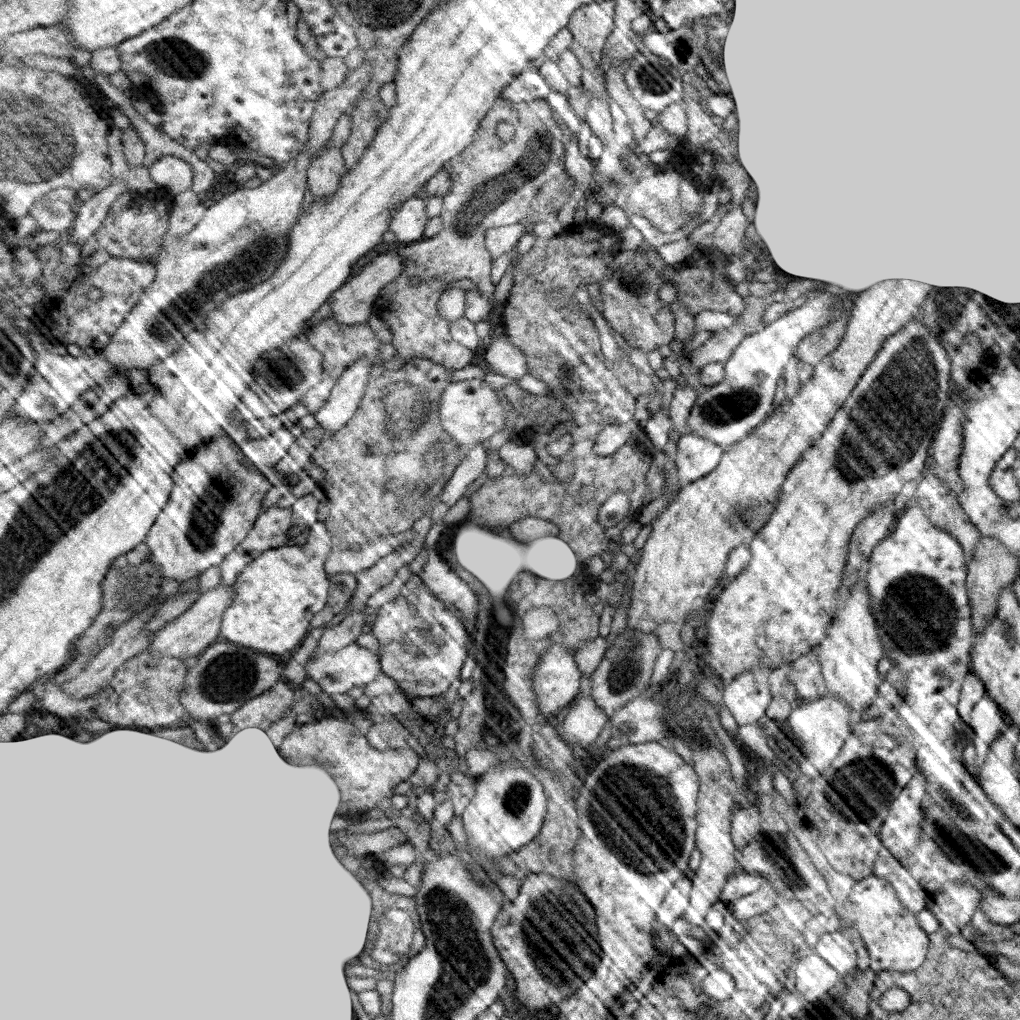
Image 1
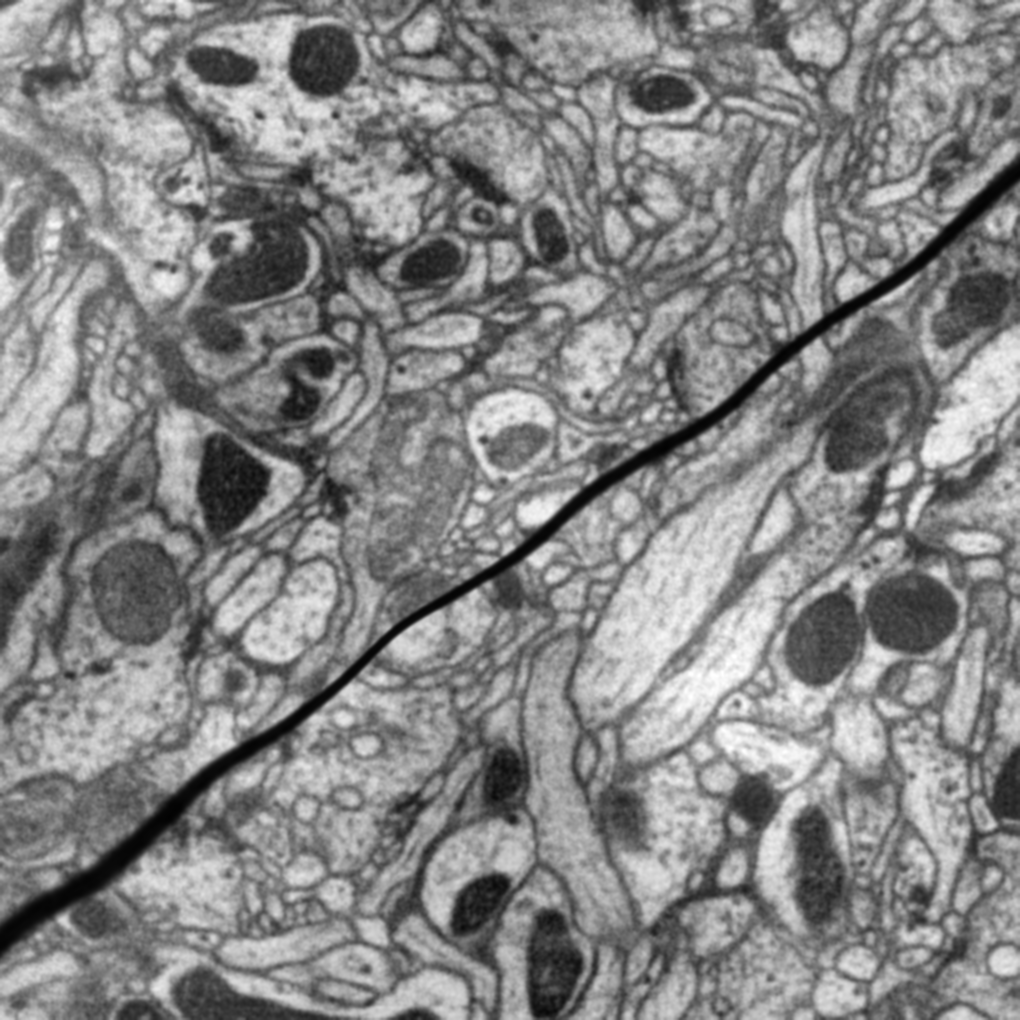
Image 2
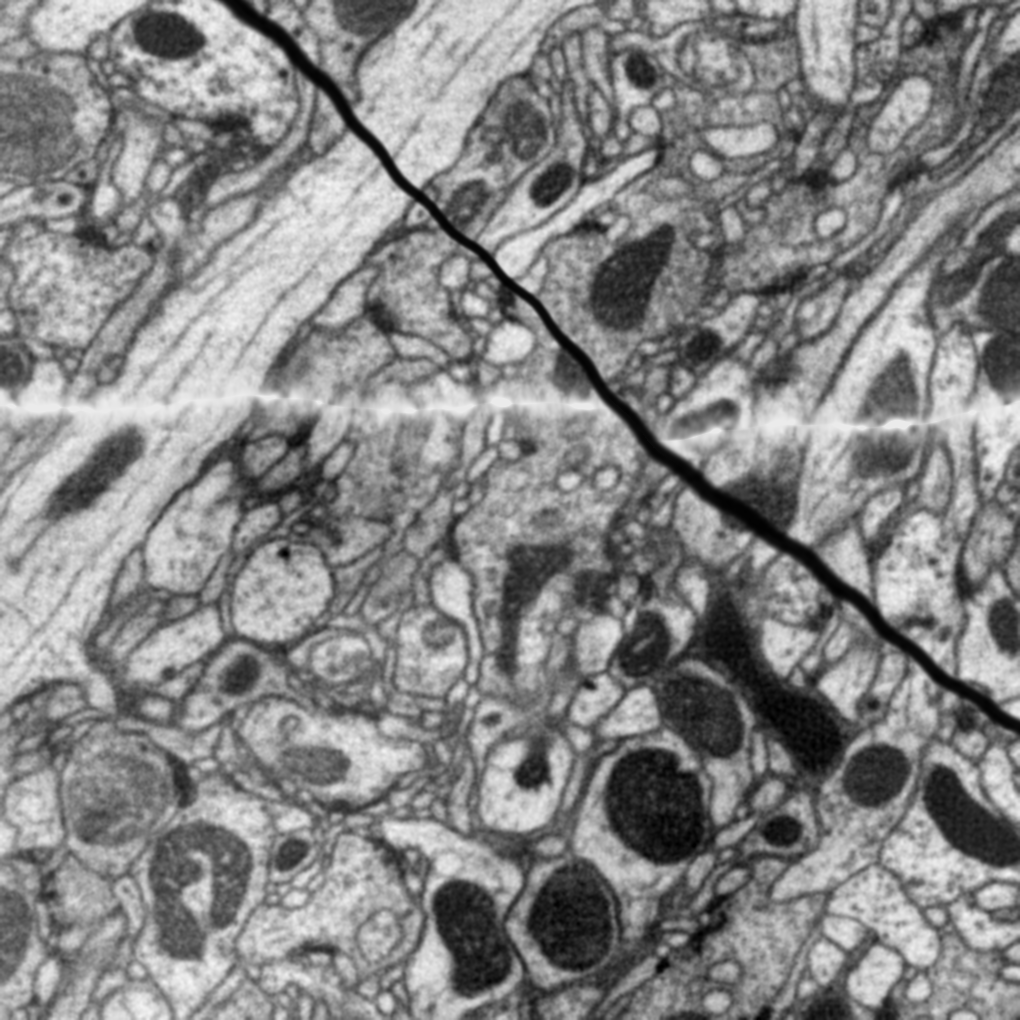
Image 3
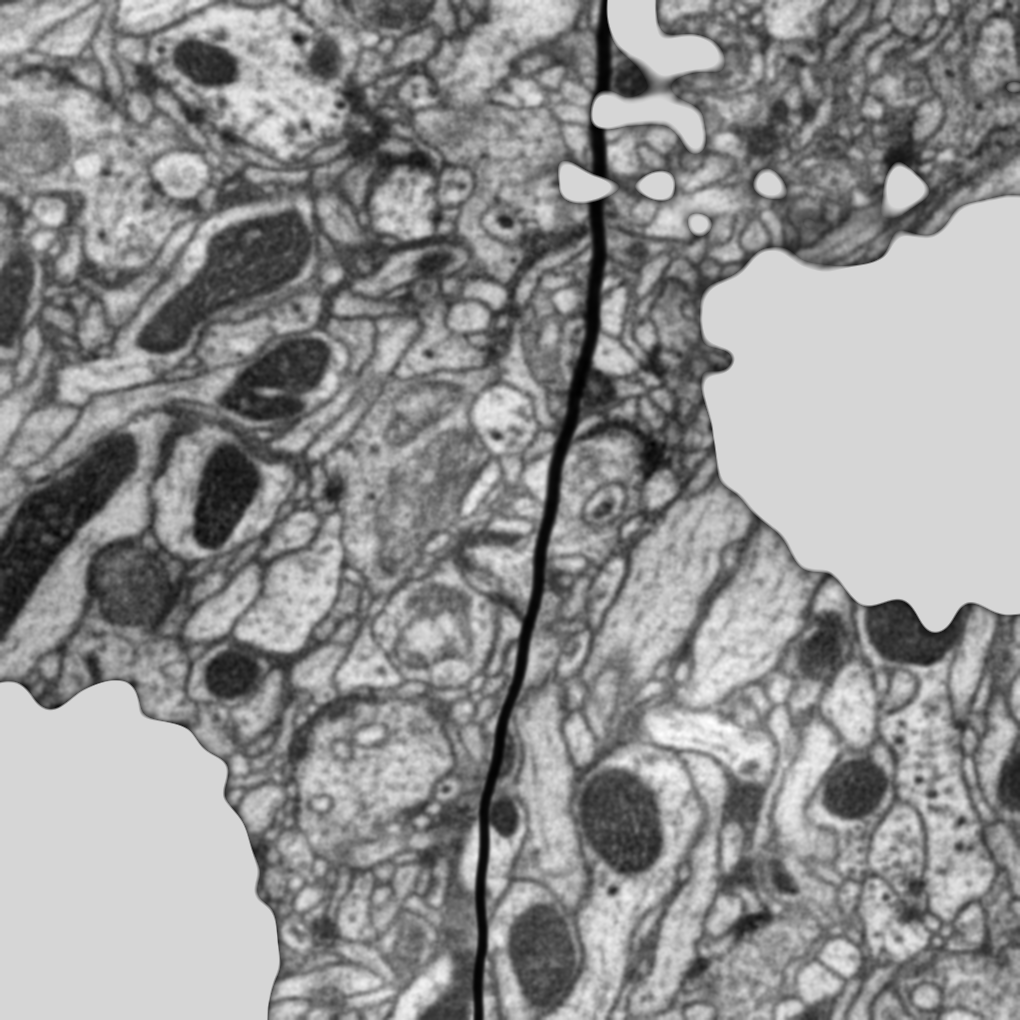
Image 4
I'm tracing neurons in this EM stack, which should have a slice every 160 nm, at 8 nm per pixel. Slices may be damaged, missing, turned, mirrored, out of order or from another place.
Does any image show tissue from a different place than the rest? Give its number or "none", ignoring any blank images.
none

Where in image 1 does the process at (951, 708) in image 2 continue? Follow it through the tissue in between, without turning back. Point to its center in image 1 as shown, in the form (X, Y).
(992, 568)

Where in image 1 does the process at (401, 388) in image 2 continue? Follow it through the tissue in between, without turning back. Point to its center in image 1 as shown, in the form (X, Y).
(496, 184)

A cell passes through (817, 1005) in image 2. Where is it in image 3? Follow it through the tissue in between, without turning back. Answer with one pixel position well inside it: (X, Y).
(825, 960)

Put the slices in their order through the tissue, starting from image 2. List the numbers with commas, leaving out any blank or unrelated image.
2, 4, 1, 3

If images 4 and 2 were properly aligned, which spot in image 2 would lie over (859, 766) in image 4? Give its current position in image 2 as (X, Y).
(862, 762)

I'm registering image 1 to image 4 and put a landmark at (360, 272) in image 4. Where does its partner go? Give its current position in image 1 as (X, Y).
(348, 271)

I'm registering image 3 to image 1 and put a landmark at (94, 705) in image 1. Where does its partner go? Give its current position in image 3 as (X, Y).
(104, 703)

